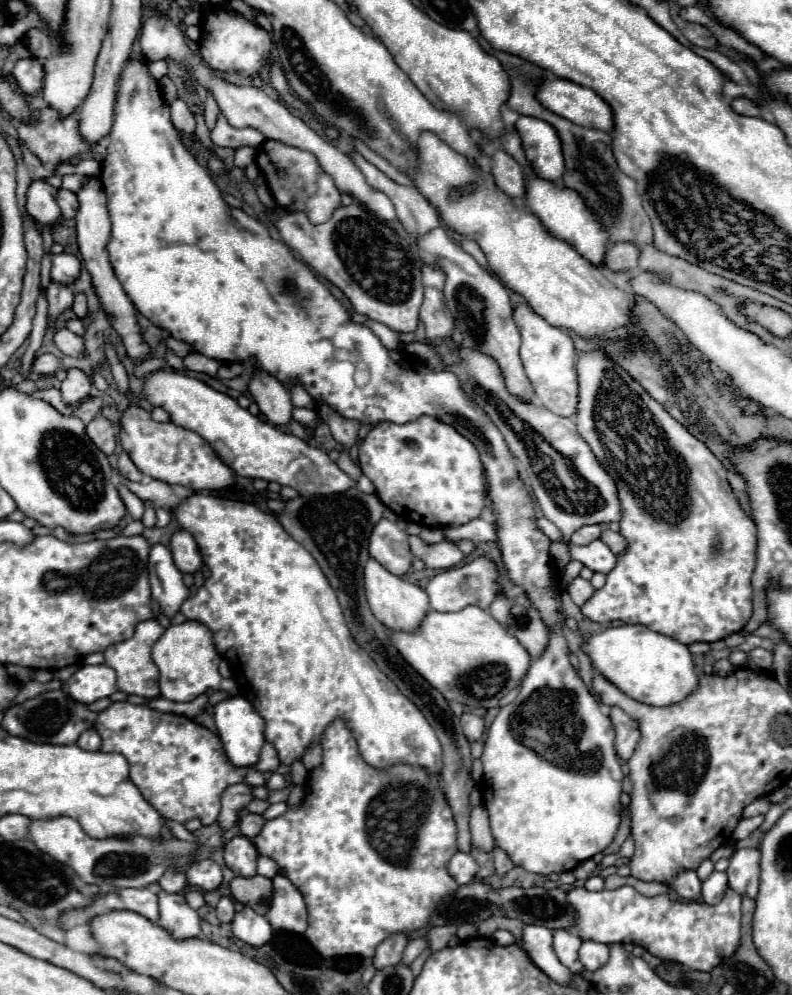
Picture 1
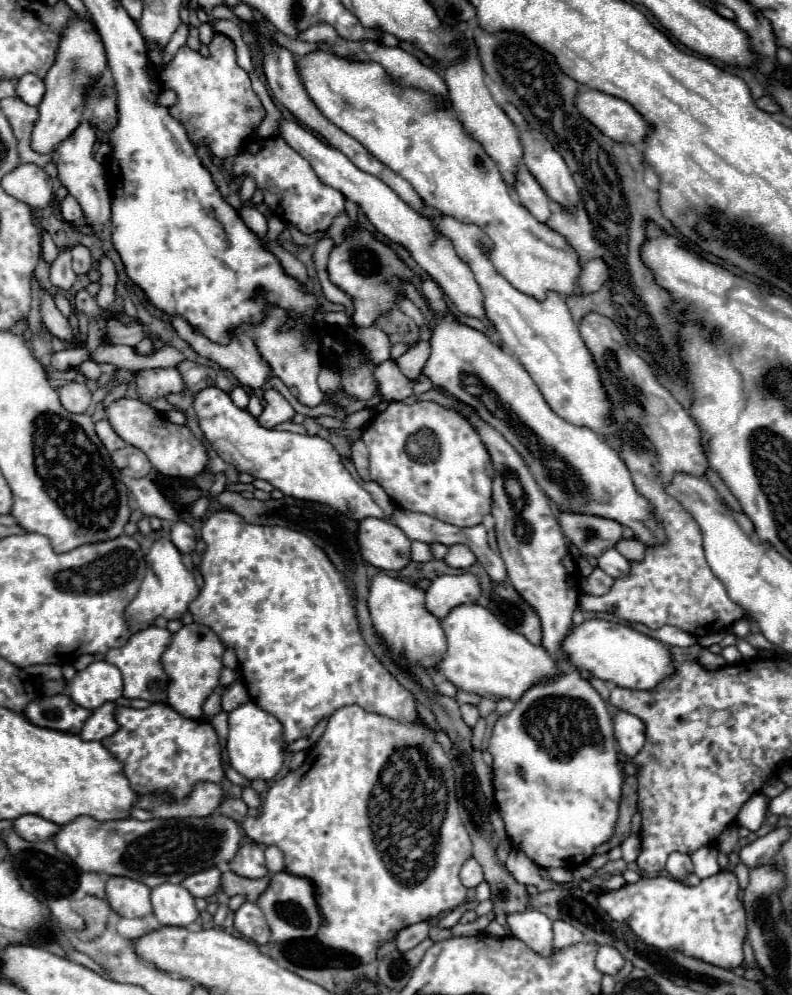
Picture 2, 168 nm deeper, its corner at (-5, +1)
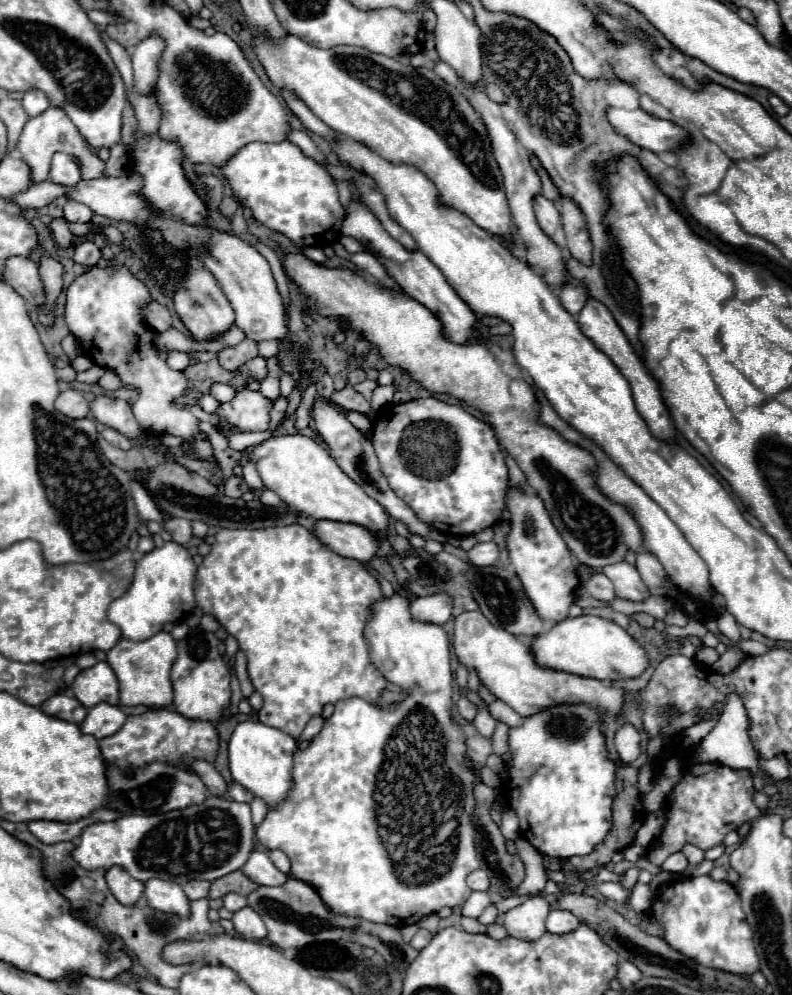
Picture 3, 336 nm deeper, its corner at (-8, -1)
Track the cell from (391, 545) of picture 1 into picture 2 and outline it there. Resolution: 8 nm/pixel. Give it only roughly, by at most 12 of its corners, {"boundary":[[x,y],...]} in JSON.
{"boundary":[[381,518],[357,524],[361,558],[381,570],[411,560],[411,540]]}

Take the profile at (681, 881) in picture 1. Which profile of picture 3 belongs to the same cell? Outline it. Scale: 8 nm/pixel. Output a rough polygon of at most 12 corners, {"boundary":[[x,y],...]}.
{"boundary":[[682,852],[662,864],[662,870],[682,874],[688,868],[686,856]]}

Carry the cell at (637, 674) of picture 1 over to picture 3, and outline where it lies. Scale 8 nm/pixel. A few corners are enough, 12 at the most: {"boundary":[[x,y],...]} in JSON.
{"boundary":[[566,618],[534,638],[544,668],[638,678],[648,652],[612,620]]}

